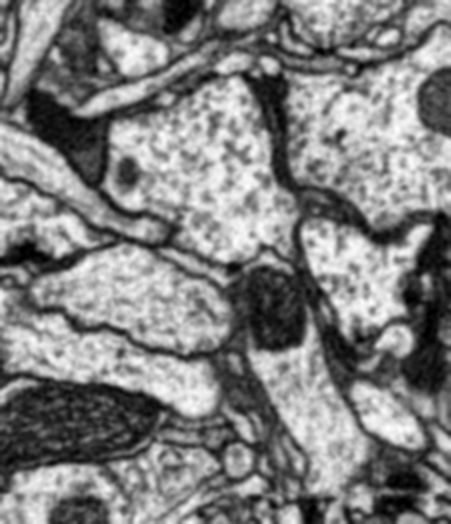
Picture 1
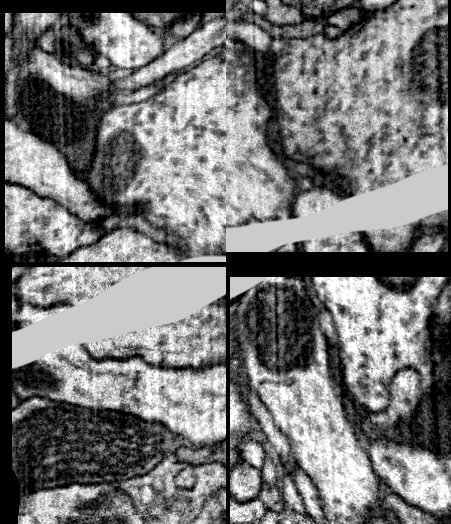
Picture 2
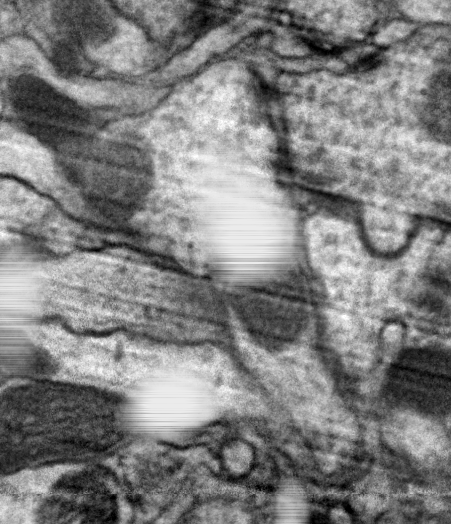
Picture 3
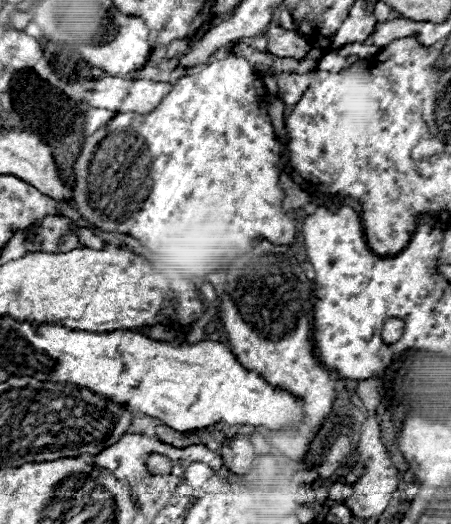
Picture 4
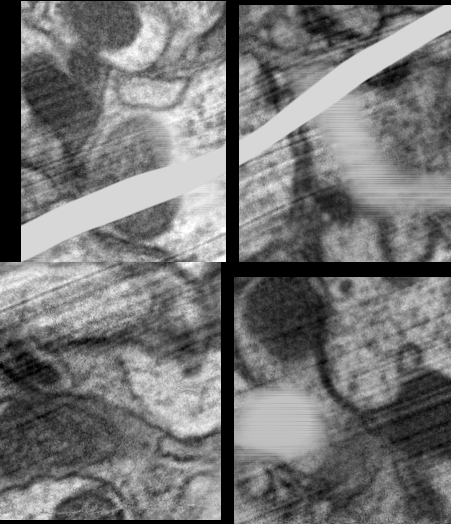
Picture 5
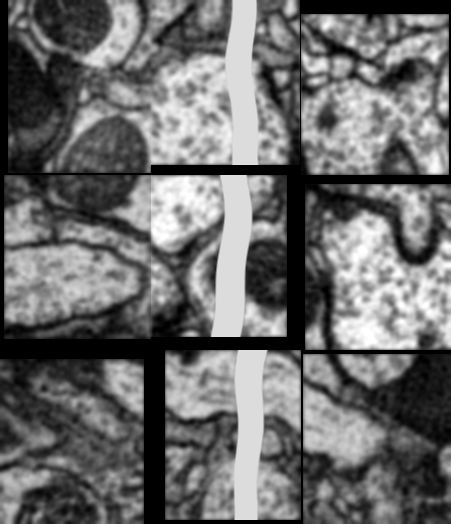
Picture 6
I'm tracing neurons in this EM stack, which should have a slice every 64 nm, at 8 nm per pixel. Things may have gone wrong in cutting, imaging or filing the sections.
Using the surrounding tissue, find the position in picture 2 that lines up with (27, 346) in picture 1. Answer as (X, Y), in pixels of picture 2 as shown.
(43, 367)

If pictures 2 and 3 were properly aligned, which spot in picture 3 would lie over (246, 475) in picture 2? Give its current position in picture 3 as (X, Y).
(239, 452)

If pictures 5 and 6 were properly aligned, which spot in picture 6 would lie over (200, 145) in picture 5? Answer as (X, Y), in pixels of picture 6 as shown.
(168, 143)

